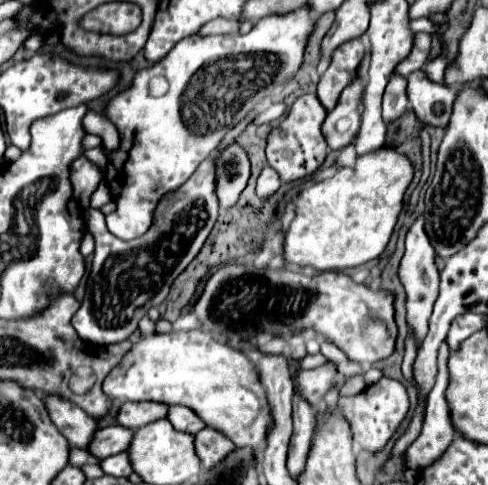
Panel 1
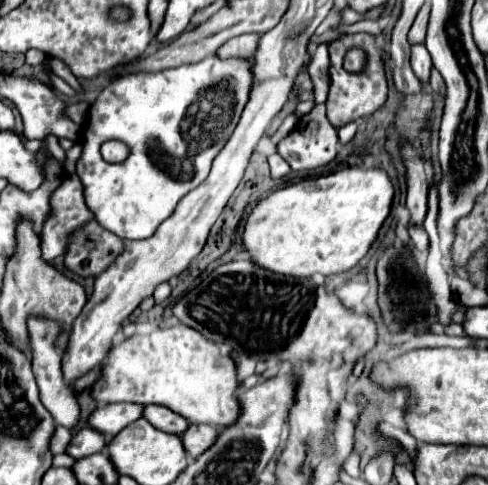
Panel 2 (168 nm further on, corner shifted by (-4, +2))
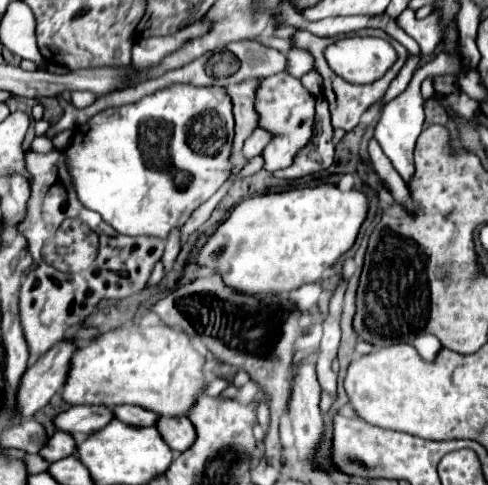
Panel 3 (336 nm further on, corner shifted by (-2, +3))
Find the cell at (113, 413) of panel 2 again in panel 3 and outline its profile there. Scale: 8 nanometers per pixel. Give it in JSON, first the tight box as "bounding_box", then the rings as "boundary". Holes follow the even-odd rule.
{"bounding_box":[54,406,114,436],"boundary":[[[72,406],[68,412],[56,416],[54,424],[58,430],[64,430],[74,436],[88,436],[96,430],[102,430],[106,422],[114,418],[112,408],[108,406]]]}

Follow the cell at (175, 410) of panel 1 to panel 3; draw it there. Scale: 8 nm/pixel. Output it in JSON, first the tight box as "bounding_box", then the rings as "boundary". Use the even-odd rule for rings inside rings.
{"bounding_box":[114,406,158,426],"boundary":[[[116,406],[114,418],[118,418],[120,422],[128,426],[156,426],[158,424],[158,414],[142,406]]]}

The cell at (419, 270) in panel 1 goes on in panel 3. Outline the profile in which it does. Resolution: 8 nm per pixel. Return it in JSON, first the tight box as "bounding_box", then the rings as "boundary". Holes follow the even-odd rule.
{"bounding_box":[374,62,430,184],"boundary":[[[430,62],[420,66],[416,70],[416,74],[412,76],[408,88],[384,106],[382,118],[380,118],[380,122],[376,126],[376,134],[374,134],[374,138],[382,146],[384,154],[390,158],[392,166],[396,168],[396,172],[402,176],[402,180],[406,184],[414,176],[414,146],[416,146],[416,140],[418,140],[418,136],[422,132],[422,124],[424,124],[424,108],[420,108],[420,84],[428,76],[430,76]]]}

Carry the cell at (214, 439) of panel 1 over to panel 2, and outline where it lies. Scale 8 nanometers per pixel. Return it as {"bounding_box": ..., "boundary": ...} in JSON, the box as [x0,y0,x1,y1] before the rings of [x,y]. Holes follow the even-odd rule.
{"bounding_box":[180,425,218,459],"boundary":[[[188,425],[188,431],[184,431],[180,439],[184,439],[184,449],[194,459],[202,455],[216,441],[216,435],[218,429],[212,425]]]}

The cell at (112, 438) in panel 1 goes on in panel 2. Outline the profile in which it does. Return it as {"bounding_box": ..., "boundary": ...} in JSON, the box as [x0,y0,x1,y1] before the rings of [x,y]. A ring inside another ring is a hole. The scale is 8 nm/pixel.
{"bounding_box":[66,429,106,459],"boundary":[[[80,429],[78,433],[72,435],[72,441],[68,443],[66,447],[66,453],[72,457],[72,459],[80,459],[80,457],[88,457],[92,453],[98,453],[102,451],[106,445],[106,437],[100,435],[98,431],[94,429]]]}

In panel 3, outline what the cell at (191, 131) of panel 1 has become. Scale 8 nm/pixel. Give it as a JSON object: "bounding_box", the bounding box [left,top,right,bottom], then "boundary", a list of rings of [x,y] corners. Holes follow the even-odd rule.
{"bounding_box":[64,84,234,240],"boundary":[[[174,84],[174,86],[166,86],[166,88],[158,90],[158,92],[154,92],[150,96],[144,96],[142,100],[138,100],[134,104],[126,104],[126,106],[108,108],[108,110],[98,112],[86,124],[82,124],[78,128],[78,132],[72,134],[72,142],[64,150],[64,156],[66,156],[66,166],[68,166],[68,172],[72,176],[74,188],[78,192],[78,200],[86,208],[98,212],[102,216],[102,220],[106,224],[110,224],[120,234],[126,234],[126,236],[156,236],[156,238],[166,240],[170,230],[184,226],[184,222],[190,218],[190,214],[202,202],[206,202],[224,184],[224,180],[230,176],[232,168],[230,168],[230,160],[228,158],[230,158],[232,138],[234,138],[234,116],[232,116],[232,100],[230,100],[230,94],[228,94],[226,88],[222,88],[222,86],[198,88],[198,86],[192,86],[192,84]]]}

